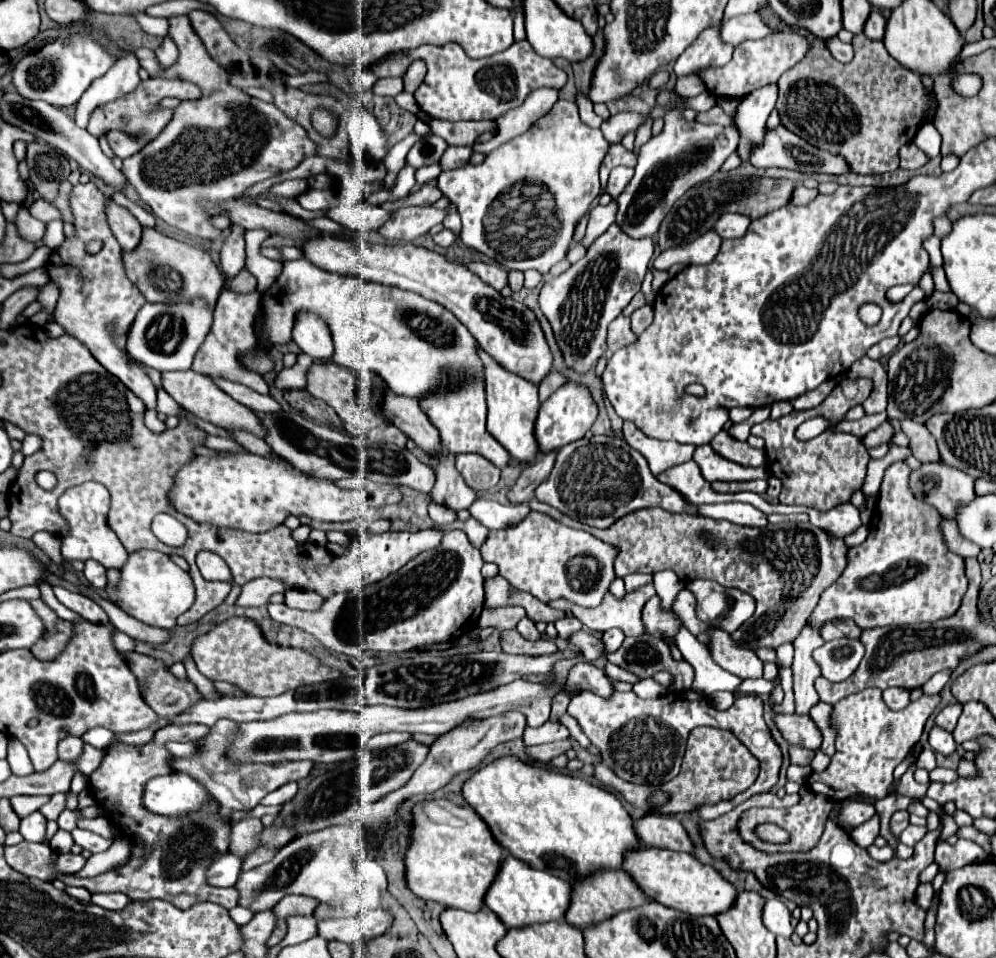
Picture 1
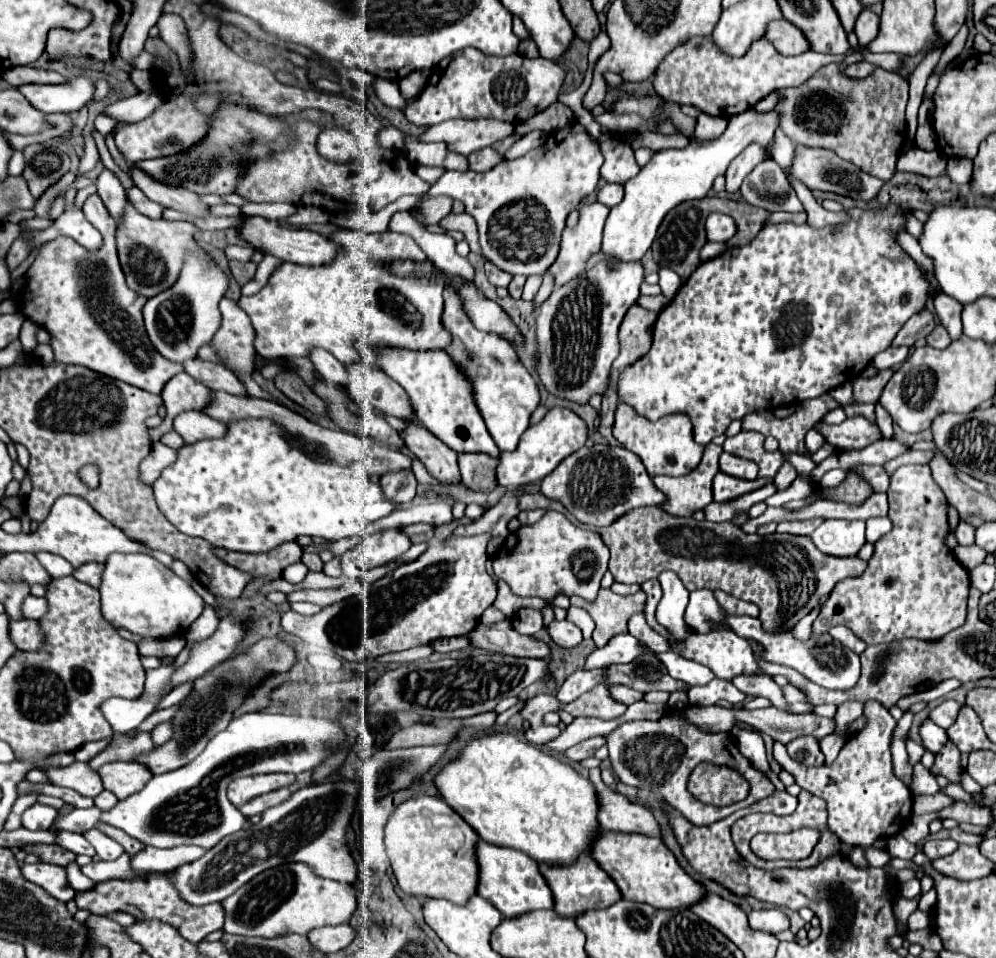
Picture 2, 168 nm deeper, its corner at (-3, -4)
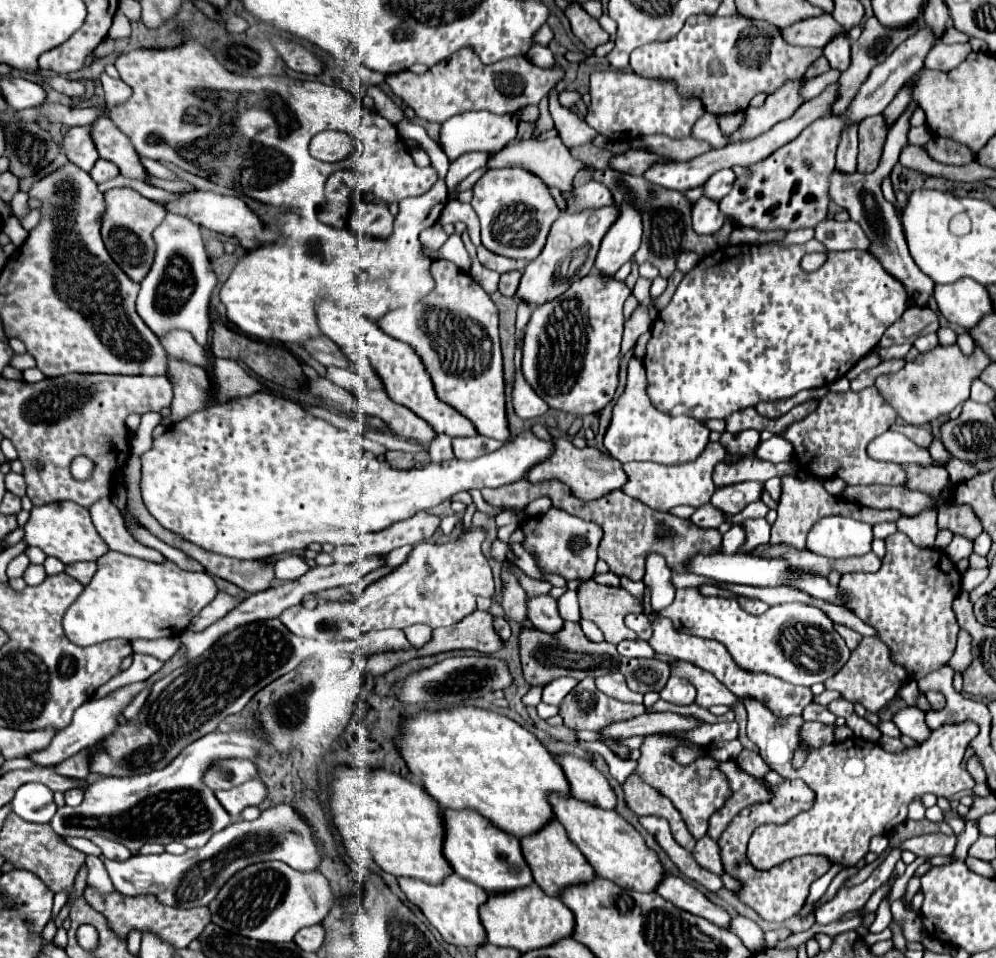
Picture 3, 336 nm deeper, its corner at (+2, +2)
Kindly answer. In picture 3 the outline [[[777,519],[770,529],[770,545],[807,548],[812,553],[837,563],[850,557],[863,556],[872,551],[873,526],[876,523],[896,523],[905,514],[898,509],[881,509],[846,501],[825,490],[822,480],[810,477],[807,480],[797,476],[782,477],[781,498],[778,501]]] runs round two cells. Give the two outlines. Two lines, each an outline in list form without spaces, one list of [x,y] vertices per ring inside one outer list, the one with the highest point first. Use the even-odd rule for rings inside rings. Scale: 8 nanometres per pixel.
[[[793,475],[782,477],[781,498],[778,501],[776,511],[777,519],[775,519],[770,529],[769,544],[799,550],[806,548],[806,538],[811,532],[811,528],[824,517],[848,517],[875,526],[876,523],[896,523],[897,520],[905,516],[898,509],[872,508],[861,505],[859,502],[846,501],[842,496],[837,497],[829,494],[825,490],[822,480],[810,477],[802,481],[802,479]]]
[[[830,516],[813,525],[806,538],[806,548],[837,563],[870,553],[873,541],[873,525],[848,517]]]

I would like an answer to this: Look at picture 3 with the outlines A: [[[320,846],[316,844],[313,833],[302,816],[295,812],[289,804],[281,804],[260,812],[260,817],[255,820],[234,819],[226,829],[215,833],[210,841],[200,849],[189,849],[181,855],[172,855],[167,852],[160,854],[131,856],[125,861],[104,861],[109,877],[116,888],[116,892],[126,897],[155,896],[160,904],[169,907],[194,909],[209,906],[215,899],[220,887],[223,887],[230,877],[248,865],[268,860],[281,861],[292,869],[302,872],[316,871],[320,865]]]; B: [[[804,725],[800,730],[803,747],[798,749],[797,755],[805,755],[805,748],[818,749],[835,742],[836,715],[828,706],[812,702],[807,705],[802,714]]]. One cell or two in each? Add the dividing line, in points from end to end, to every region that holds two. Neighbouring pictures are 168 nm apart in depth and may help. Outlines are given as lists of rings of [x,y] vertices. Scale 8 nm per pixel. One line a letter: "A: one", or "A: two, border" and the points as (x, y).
A: one
B: two, border (804, 722), (806, 720), (817, 720), (834, 724)

